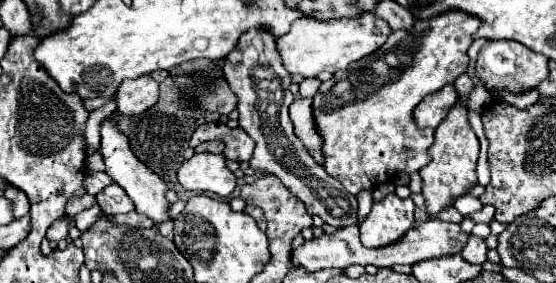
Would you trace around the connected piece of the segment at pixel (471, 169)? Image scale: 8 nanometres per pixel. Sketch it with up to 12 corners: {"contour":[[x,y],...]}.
{"contour":[[457,102],[435,130],[423,178],[435,218],[477,184],[479,140]]}

